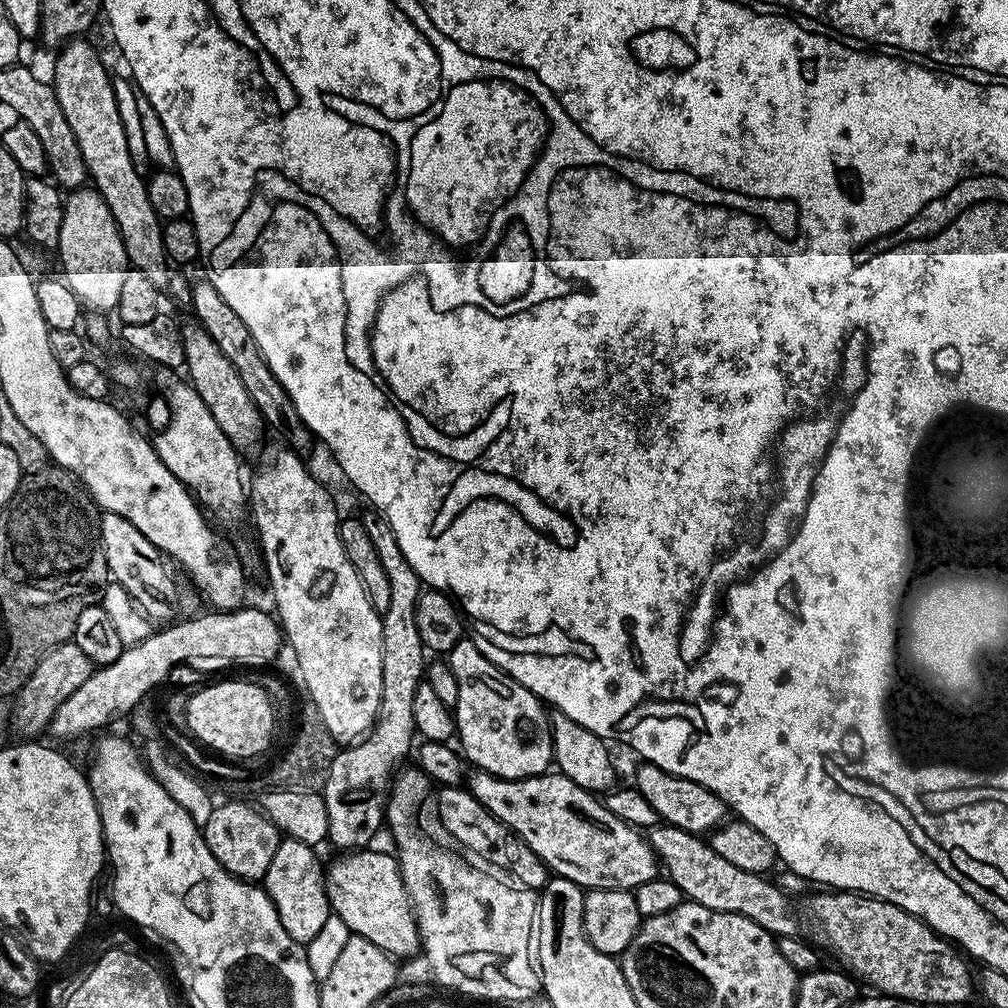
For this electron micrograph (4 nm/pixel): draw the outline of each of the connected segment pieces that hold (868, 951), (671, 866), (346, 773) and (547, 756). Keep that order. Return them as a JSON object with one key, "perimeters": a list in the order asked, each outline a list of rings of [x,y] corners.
{"perimeters":[[[[820,890],[808,900],[808,912],[820,927],[828,944],[840,955],[839,963],[853,977],[873,984],[877,993],[895,996],[897,1000],[910,1000],[920,1004],[960,1004],[974,996],[974,972],[968,969],[969,961],[939,932],[934,931],[925,920],[910,915],[906,910],[874,896],[843,890]]],[[[657,823],[656,827],[647,829],[646,839],[656,851],[656,859],[666,871],[667,879],[673,880],[685,897],[695,904],[706,906],[719,912],[733,912],[739,916],[758,922],[773,936],[794,936],[801,931],[800,920],[792,909],[789,893],[779,883],[768,881],[767,875],[750,870],[740,870],[738,866],[726,862],[726,858],[712,848],[707,839],[695,832],[687,832],[672,824]]],[[[368,510],[368,513],[363,513],[362,519],[370,534],[370,542],[374,542],[374,550],[378,550],[382,570],[386,570],[390,598],[382,612],[382,698],[376,723],[359,742],[337,751],[334,762],[330,762],[328,781],[322,789],[328,815],[327,843],[340,848],[336,850],[360,850],[371,845],[368,843],[375,838],[380,824],[382,828],[385,823],[386,797],[397,771],[396,763],[407,754],[408,747],[410,752],[412,736],[417,735],[414,726],[414,690],[418,690],[426,676],[426,649],[422,638],[418,638],[416,622],[416,603],[422,591],[422,581],[406,562],[385,516]]],[[[471,639],[459,640],[447,653],[446,662],[454,678],[458,678],[458,702],[454,715],[462,752],[464,747],[463,755],[468,755],[479,771],[507,780],[545,775],[553,767],[554,757],[552,721],[544,701],[497,664],[491,664],[472,645]]]]}

